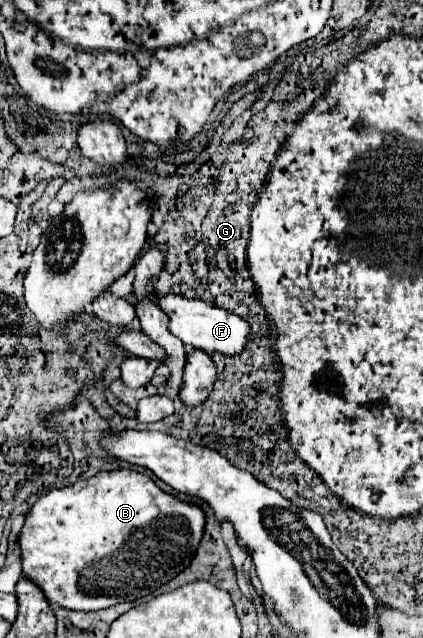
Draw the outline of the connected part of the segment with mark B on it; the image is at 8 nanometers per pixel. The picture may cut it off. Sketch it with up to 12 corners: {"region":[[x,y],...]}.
{"region":[[146,474],[50,490],[18,538],[52,608],[146,598],[204,512]]}

